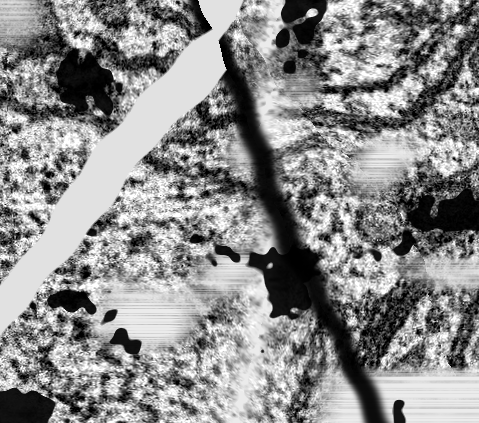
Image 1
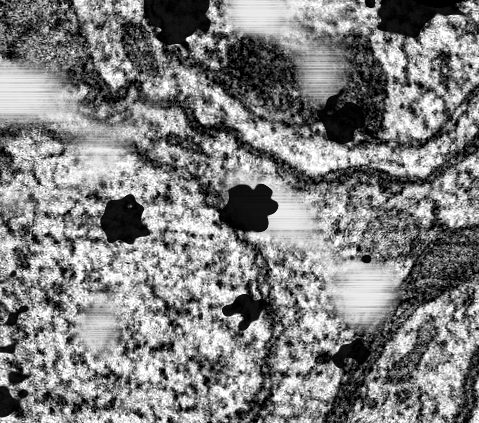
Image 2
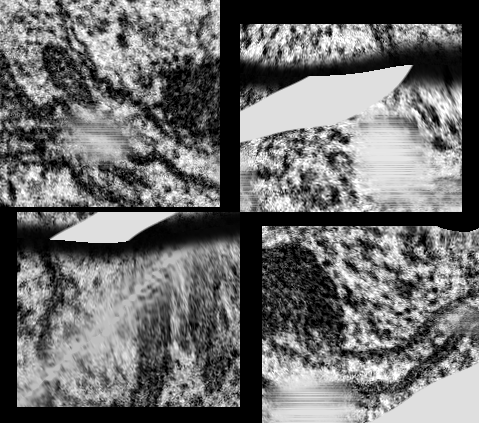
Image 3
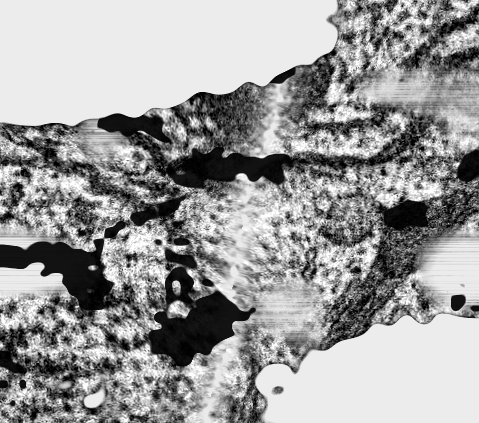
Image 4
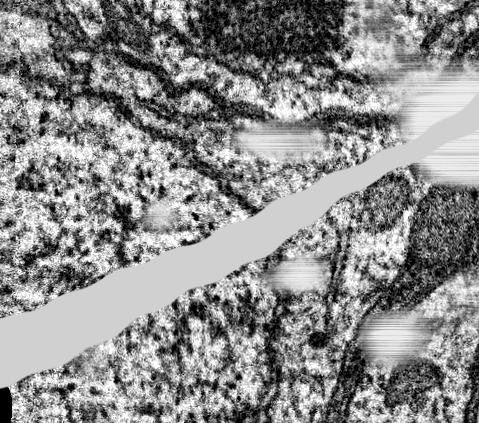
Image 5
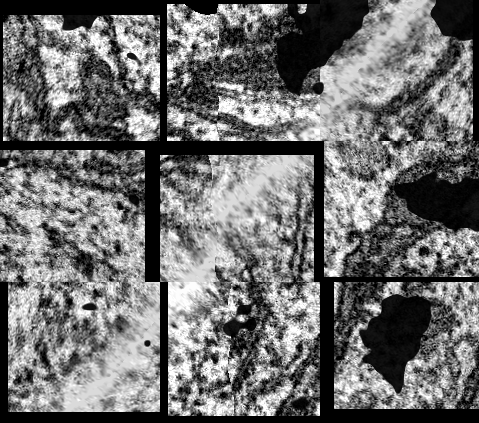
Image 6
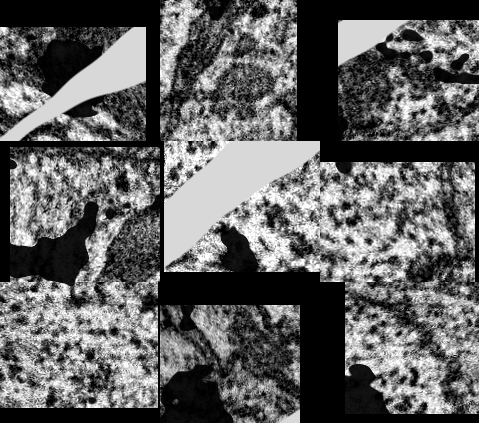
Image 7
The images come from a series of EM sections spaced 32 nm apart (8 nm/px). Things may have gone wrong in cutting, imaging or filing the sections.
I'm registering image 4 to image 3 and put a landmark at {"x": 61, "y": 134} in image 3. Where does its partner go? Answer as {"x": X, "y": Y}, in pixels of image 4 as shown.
{"x": 72, "y": 142}

